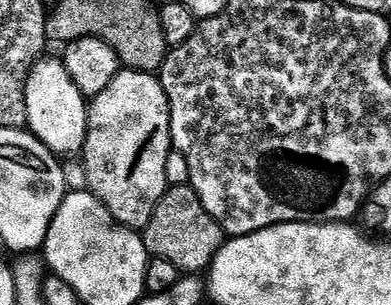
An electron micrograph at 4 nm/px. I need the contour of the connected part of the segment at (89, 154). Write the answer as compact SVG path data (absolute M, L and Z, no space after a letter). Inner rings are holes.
M123 68L92 98L86 115L86 142L80 154L86 168L86 181L89 192L99 197L108 211L122 225L135 231L145 230L148 219L152 219L157 204L168 190L166 168L170 165L172 142L170 140L170 104L161 80L154 73Z

